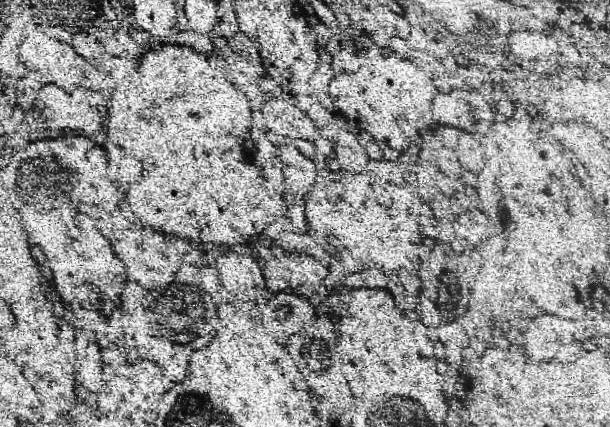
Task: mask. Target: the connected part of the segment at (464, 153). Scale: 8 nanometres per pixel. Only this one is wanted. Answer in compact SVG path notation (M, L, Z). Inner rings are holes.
M470 133L460 135L456 155L458 155L462 169L470 169L474 173L482 171L482 151L480 149L482 147L480 147L480 141L476 137L472 137Z

